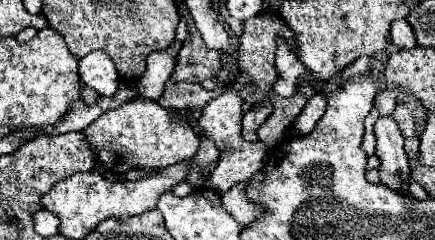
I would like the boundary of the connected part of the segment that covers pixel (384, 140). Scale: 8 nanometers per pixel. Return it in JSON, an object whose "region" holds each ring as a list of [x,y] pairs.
{"region":[[[380,116],[374,124],[374,136],[376,136],[376,154],[382,160],[380,164],[380,180],[382,184],[390,186],[390,190],[402,192],[408,196],[408,192],[402,190],[406,176],[410,174],[408,168],[408,156],[402,148],[402,134],[398,124],[392,116]]]}

